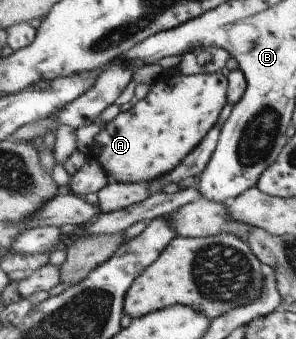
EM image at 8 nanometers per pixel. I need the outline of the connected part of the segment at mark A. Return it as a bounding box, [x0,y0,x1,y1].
[88,71,230,184]

